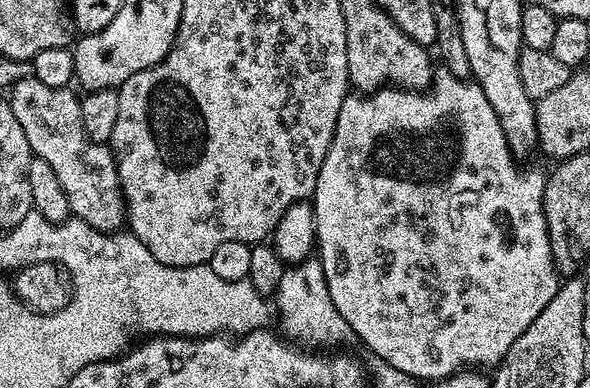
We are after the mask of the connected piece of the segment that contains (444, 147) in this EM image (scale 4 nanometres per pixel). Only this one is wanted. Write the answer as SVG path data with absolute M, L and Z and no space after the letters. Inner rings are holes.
M443 67L437 68L433 72L432 84L426 91L385 87L367 95L349 95L344 98L342 111L338 115L338 123L334 131L334 139L326 151L326 159L322 163L322 171L318 175L318 183L314 186L314 192L311 194L310 204L312 214L316 217L315 252L318 254L318 260L324 272L330 299L334 299L334 307L338 311L338 315L342 315L342 319L346 319L346 323L350 323L353 334L359 340L360 337L364 340L369 354L381 357L383 353L386 353L386 345L382 345L382 343L386 343L386 341L382 341L382 333L388 331L386 327L396 327L396 331L404 331L400 337L402 343L404 343L404 339L408 341L408 337L410 337L410 343L426 339L426 345L430 339L434 339L434 335L440 335L440 329L442 329L446 333L452 333L452 337L456 337L456 335L472 337L472 339L460 339L460 341L470 343L468 347L472 347L472 355L476 351L478 359L501 360L506 355L506 351L510 351L514 339L518 339L518 335L522 335L522 331L526 331L526 327L530 327L530 323L534 323L534 319L538 319L538 315L542 315L542 307L546 307L546 303L550 303L550 299L554 299L556 290L562 284L561 278L552 266L550 239L544 219L546 177L543 172L540 174L536 169L519 169L515 164L519 165L508 150L506 137L502 135L502 127L494 115L494 109L490 107L490 101L480 90L480 86L476 84L475 80L450 75L450 71ZM500 216L504 216L508 220L508 233L512 236L509 241L504 238L503 227L496 222L496 217ZM418 253L420 253L420 263L428 265L428 269L438 269L438 263L442 265L442 269L450 269L450 267L460 269L460 275L464 275L464 277L460 277L458 283L452 285L454 287L452 293L444 291L442 289L444 285L434 283L436 279L432 279L432 285L426 289L424 289L424 285L422 287L418 285ZM398 303L426 303L424 313L418 313L420 321L416 321L414 335L408 333L406 315L404 315L404 321L398 321Z

